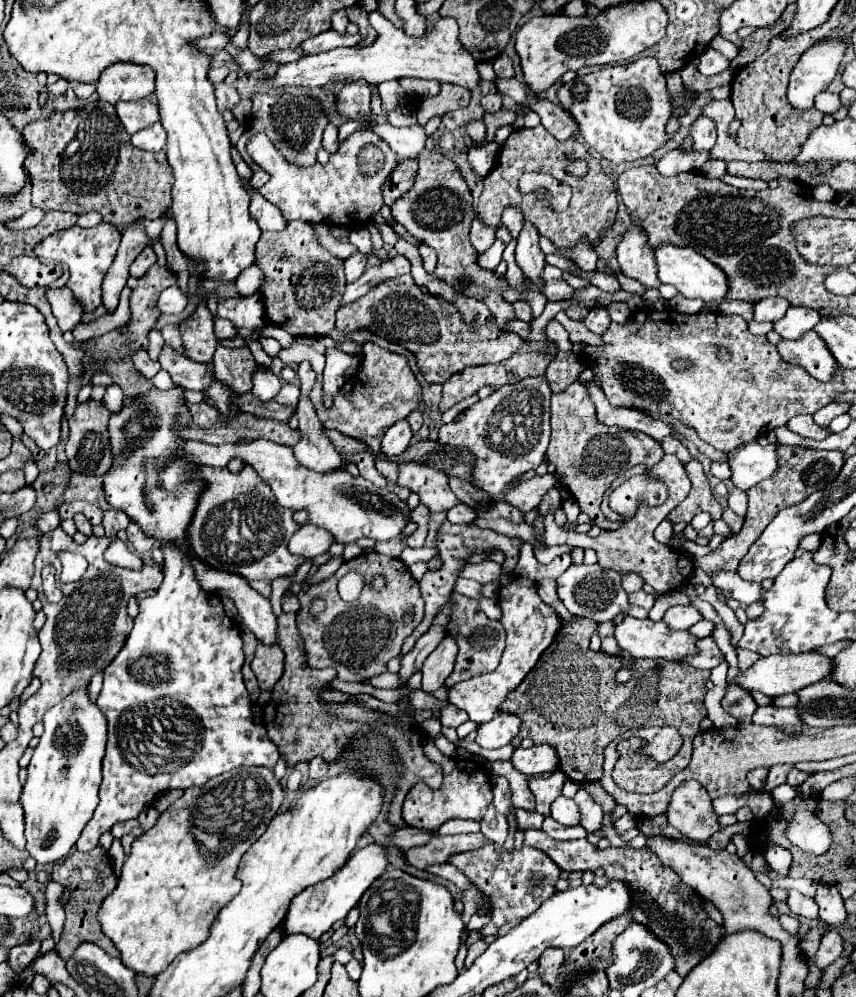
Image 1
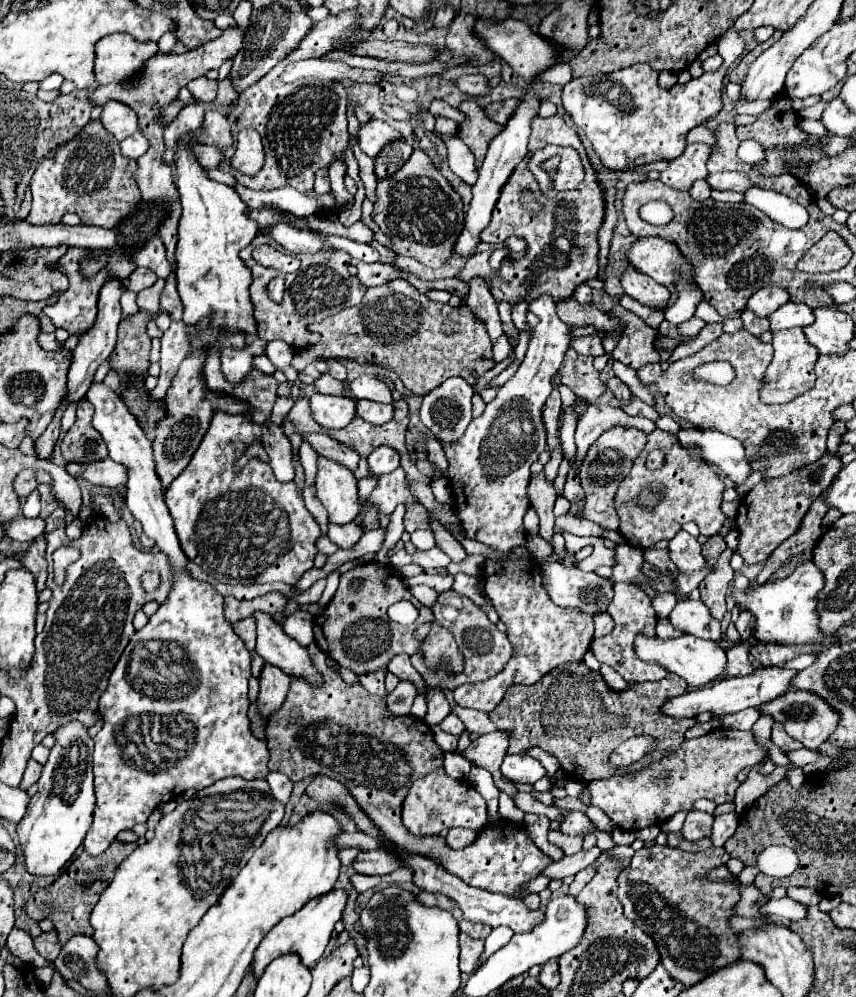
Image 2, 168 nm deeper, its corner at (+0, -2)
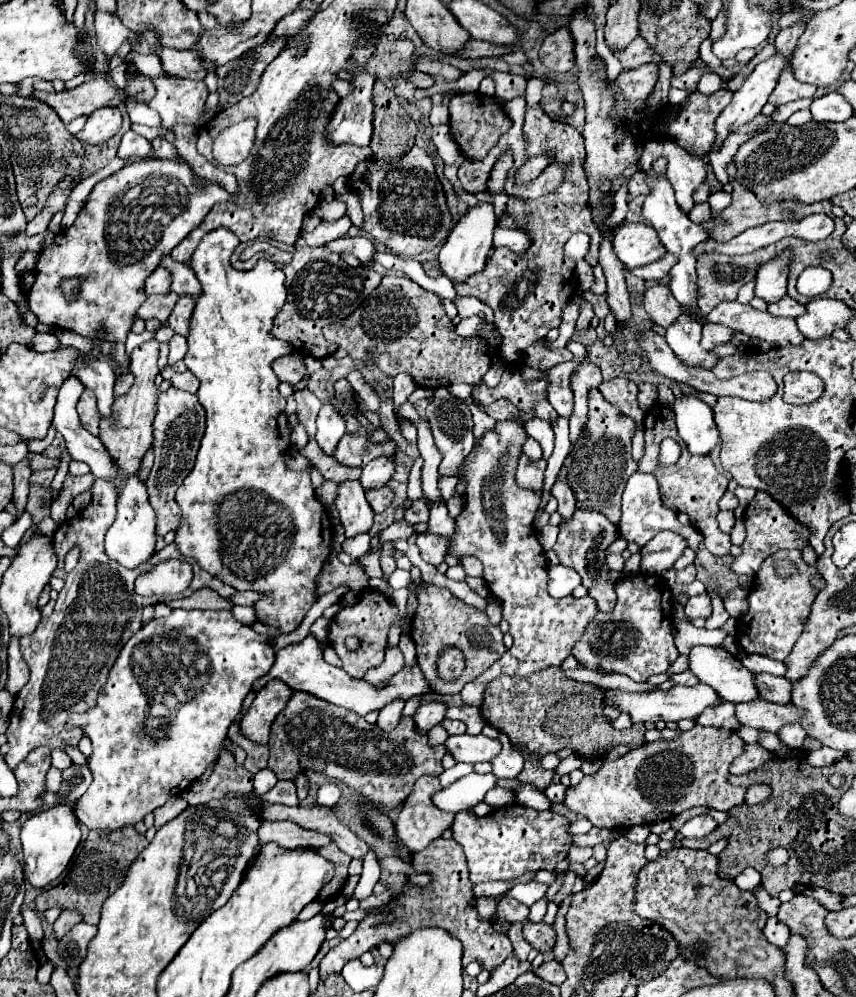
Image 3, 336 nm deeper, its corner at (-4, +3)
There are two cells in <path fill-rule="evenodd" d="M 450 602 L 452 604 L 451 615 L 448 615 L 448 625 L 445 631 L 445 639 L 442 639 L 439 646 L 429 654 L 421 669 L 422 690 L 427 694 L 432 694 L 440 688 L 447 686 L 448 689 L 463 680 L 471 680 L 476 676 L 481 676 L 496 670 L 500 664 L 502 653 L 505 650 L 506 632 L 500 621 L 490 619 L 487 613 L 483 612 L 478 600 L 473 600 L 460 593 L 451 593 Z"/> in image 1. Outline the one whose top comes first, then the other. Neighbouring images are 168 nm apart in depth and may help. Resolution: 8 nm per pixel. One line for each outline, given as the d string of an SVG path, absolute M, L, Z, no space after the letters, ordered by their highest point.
M451 593L452 604L451 615L448 615L448 625L445 635L452 635L458 645L453 672L445 680L448 689L463 680L471 680L496 670L500 664L502 653L505 650L506 632L500 621L490 619L487 613L483 612L478 600L473 600L460 593Z
M447 635L423 662L421 686L424 692L432 694L440 686L445 685L446 678L453 672L456 655L458 655L456 640L452 635Z

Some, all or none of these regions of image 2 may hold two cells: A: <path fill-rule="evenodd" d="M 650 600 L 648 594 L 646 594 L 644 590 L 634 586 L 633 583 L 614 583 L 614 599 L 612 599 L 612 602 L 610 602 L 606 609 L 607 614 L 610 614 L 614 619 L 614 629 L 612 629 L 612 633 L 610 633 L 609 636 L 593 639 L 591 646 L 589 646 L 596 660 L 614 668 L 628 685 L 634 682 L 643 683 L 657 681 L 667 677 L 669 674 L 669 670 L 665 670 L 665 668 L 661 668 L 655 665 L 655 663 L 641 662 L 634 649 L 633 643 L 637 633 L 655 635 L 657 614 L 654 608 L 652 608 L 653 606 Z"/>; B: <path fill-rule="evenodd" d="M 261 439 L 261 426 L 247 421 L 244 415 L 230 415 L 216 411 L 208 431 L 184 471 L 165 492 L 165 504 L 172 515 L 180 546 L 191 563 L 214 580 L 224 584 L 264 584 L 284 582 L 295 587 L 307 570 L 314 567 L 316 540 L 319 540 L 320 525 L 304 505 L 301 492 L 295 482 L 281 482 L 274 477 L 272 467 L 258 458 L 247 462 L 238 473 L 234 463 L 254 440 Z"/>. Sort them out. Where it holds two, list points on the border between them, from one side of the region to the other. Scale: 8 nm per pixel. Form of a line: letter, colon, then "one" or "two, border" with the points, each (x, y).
A: one
B: one

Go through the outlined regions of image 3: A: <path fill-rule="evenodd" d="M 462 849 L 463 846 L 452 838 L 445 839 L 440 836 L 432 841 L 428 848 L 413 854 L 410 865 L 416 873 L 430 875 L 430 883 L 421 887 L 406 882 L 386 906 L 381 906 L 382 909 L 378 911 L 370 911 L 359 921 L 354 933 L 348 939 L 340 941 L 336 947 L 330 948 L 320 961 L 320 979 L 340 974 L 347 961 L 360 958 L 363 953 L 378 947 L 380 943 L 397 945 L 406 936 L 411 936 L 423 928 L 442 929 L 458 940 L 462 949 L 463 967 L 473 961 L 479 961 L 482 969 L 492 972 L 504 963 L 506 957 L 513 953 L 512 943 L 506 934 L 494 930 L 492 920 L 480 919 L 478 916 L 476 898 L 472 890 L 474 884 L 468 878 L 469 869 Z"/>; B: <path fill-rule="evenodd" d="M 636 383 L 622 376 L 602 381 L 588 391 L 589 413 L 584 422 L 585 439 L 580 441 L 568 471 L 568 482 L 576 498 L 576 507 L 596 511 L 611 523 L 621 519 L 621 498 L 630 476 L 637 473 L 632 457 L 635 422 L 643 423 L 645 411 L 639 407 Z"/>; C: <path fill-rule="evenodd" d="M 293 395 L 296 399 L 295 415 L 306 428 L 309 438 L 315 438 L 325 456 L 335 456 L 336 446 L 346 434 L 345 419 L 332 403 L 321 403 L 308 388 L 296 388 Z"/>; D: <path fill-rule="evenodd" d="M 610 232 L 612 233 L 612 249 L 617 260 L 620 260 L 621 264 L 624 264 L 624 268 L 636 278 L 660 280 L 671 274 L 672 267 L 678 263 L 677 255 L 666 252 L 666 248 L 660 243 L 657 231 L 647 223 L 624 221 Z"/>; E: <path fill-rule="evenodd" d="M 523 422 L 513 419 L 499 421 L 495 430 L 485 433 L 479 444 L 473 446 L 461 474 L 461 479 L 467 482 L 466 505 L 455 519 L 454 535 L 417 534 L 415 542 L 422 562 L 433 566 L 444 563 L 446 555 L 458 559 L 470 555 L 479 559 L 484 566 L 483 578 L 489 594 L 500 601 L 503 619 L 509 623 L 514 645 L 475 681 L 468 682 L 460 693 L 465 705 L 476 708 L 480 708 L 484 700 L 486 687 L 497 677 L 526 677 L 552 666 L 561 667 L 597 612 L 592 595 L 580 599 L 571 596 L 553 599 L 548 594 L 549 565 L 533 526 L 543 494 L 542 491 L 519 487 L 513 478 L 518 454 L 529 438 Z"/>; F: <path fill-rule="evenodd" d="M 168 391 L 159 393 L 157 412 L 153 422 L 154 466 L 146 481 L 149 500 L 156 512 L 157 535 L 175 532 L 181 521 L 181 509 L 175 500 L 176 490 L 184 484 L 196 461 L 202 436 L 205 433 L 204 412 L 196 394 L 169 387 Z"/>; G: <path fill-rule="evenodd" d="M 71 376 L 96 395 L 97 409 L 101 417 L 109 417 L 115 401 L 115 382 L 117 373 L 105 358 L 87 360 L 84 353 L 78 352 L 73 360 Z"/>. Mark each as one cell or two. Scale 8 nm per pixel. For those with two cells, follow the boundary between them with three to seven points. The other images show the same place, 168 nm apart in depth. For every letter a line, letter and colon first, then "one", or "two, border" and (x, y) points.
A: one
B: two, border (597, 386), (599, 392), (612, 405), (635, 421)
C: two, border (323, 403), (315, 418), (315, 437)
D: two, border (666, 252), (651, 262), (628, 269)
E: one
F: one
G: one

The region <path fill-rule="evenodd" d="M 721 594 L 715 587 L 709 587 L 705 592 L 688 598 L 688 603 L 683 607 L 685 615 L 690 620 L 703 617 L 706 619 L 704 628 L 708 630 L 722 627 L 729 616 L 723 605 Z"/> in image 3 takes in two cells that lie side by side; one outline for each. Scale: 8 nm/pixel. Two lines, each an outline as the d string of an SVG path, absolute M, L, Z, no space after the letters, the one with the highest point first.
M709 587L706 591L710 594L713 611L708 618L706 618L704 628L708 630L716 630L728 621L728 612L723 605L721 592L717 592L715 587Z
M707 591L688 598L687 602L686 606L683 607L683 610L684 613L686 613L685 615L690 618L690 620L700 617L706 619L713 611L711 597Z

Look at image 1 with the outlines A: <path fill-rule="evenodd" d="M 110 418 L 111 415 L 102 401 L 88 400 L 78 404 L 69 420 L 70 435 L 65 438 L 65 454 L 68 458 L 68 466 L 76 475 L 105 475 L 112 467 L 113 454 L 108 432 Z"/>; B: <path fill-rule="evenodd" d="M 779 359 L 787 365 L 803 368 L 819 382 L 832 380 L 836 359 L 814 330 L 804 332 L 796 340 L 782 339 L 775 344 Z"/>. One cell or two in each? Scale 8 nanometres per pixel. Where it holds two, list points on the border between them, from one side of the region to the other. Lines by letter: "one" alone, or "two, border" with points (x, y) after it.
A: one
B: one

